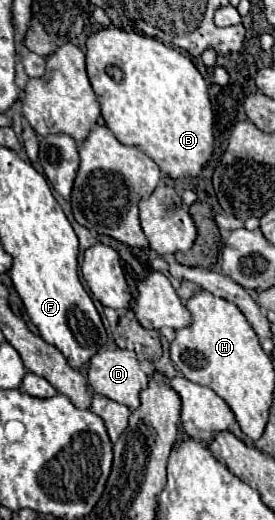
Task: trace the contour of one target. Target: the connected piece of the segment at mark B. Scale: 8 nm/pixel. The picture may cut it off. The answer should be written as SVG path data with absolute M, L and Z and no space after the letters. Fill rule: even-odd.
M100 29L86 41L86 71L106 127L122 145L144 151L170 179L194 179L214 151L208 85L194 63L164 43L120 29Z

